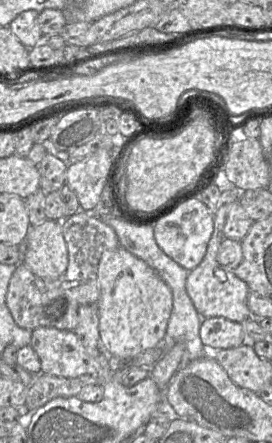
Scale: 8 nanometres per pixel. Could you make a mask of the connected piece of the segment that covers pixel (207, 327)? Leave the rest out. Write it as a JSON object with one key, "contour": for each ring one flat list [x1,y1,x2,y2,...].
{"contour":[[224,317,202,319,199,337,209,351,235,348,247,342,241,323]]}

